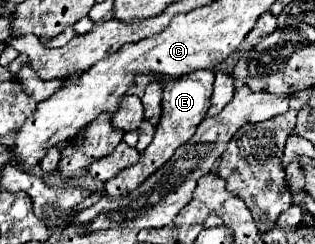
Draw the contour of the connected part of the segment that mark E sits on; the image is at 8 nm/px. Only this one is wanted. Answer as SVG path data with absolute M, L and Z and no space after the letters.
M205 69L205 71L195 71L195 73L179 77L179 79L171 79L163 85L163 115L161 115L161 123L155 131L153 143L141 153L137 165L123 169L119 173L119 177L105 183L105 193L109 197L123 197L123 195L131 193L133 189L137 189L147 177L151 177L151 173L161 169L173 157L173 153L177 151L179 145L187 143L195 135L195 129L207 115L207 109L211 103L213 77L215 77L213 71Z

